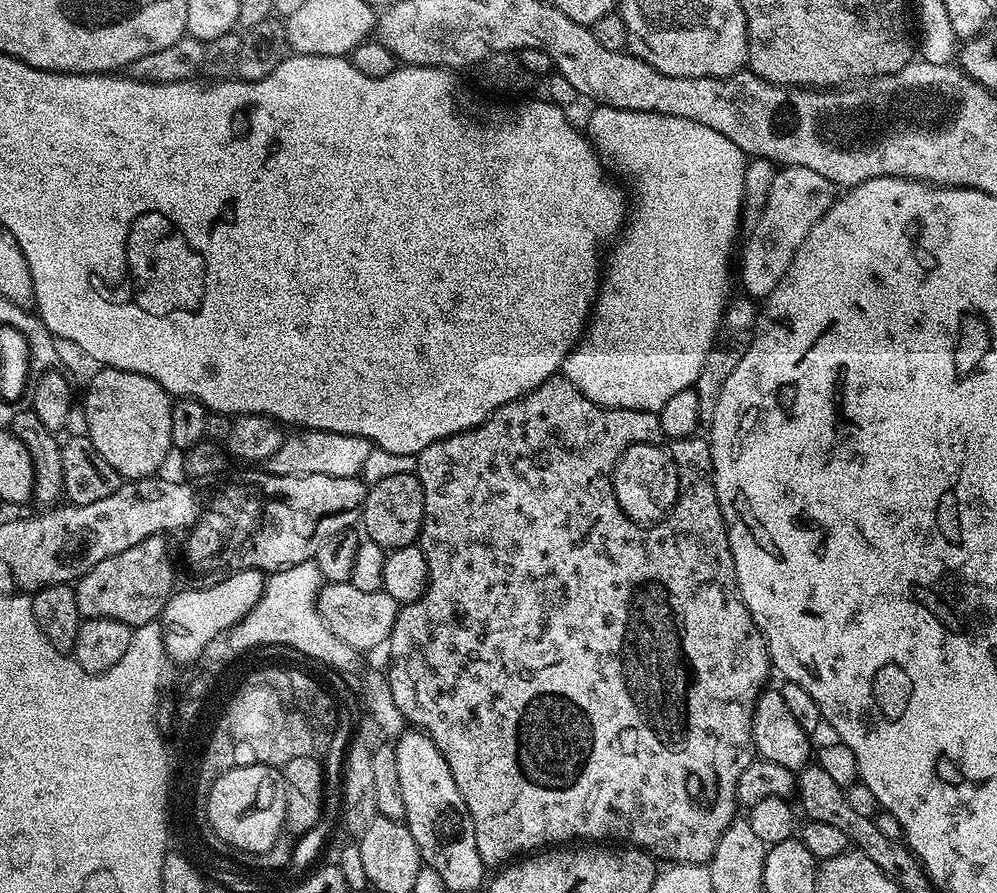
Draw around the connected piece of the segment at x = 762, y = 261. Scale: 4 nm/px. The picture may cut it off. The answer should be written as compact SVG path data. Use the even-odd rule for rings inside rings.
M781 167L774 178L774 186L770 186L770 198L766 198L766 210L762 210L762 218L758 218L752 232L748 236L748 241L744 244L744 253L738 256L738 284L745 293L753 298L767 298L774 286L782 282L786 270L790 270L790 262L794 262L794 254L802 246L806 234L815 224L824 217L826 210L838 199L837 185L830 183L822 174L814 174L814 170L805 168Z

